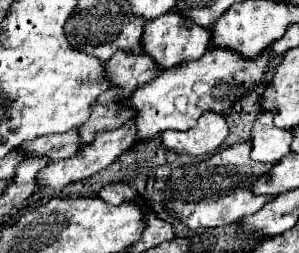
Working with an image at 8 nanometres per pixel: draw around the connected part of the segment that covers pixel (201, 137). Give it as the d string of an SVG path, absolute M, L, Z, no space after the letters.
M206 113L198 119L196 127L188 131L164 131L162 143L166 149L174 153L186 155L202 155L214 153L228 135L228 125L224 115Z

